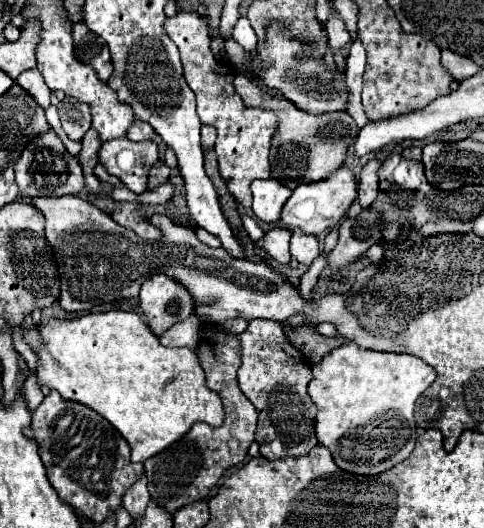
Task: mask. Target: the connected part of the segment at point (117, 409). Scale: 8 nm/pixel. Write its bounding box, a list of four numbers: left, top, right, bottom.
[36,311,222,463]

